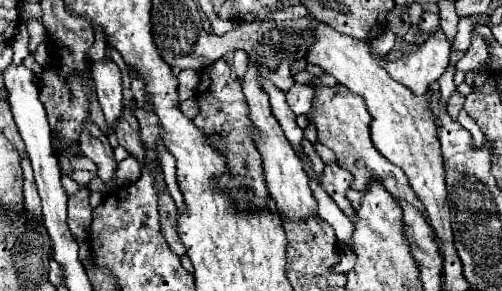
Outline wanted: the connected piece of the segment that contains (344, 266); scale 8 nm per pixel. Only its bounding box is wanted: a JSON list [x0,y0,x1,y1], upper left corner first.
[335,248,357,272]

